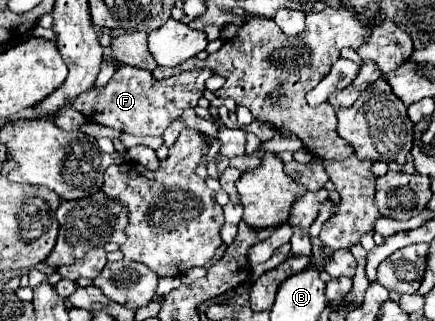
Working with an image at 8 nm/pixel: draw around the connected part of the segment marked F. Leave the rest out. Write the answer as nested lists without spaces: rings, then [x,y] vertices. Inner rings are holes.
[[[121,65],[105,87],[91,87],[81,97],[77,95],[67,105],[85,115],[88,121],[95,121],[117,131],[133,135],[163,135],[167,125],[181,117],[183,109],[195,107],[205,91],[205,81],[211,77],[209,69],[183,71],[169,79],[155,79],[151,71]]]

